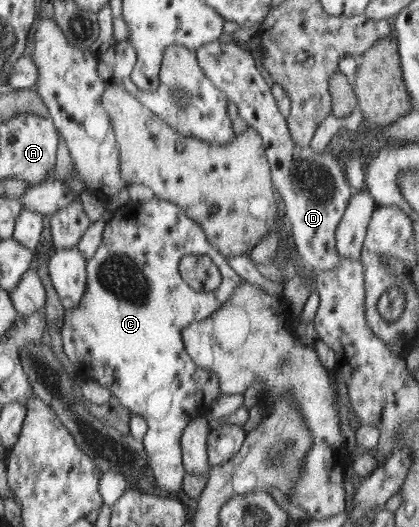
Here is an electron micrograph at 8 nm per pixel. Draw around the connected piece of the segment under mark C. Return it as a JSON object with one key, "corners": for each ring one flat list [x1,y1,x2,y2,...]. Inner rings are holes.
{"corners":[[154,197,150,199,150,201,146,201,146,203,129,201,126,206,118,208,112,213,110,220,108,220,104,226,100,247,98,247,98,250,93,254,91,262,88,263,87,294,84,295,83,302,80,303,79,307,65,309,64,311,64,326,62,327,62,333,60,333,62,336,64,353,67,355,70,363,74,365,79,377,84,380,90,379,97,381,103,387,106,387,106,389,111,392,111,396,124,406,126,410,131,413,136,413,136,415,143,416,143,418,147,420,147,432,143,438,144,447,147,447,148,452,148,472,152,472,155,478,154,482,152,482,154,483,153,486,157,487,157,490,161,490,160,493,166,497,171,497,174,493,182,497,182,481,187,472,183,463,182,437,184,430,186,430,188,425,194,422,195,419,204,418,208,411,212,410,214,401,222,394,219,376,206,368,201,368,195,363,195,360,188,355,186,344,183,342,183,331,193,322,200,322,204,319,211,318,216,310,224,306,235,295,241,283,242,279,240,279,240,275,228,265,228,261,226,261,226,257,224,257,223,253,218,252,215,247,212,247,206,232,200,227,199,223,196,223,179,204],[187,254,204,254,210,256,221,272,223,280,221,285,212,291,202,293,189,287,188,283,184,282,184,279,182,279,179,273,180,261,183,259,183,256]]}

